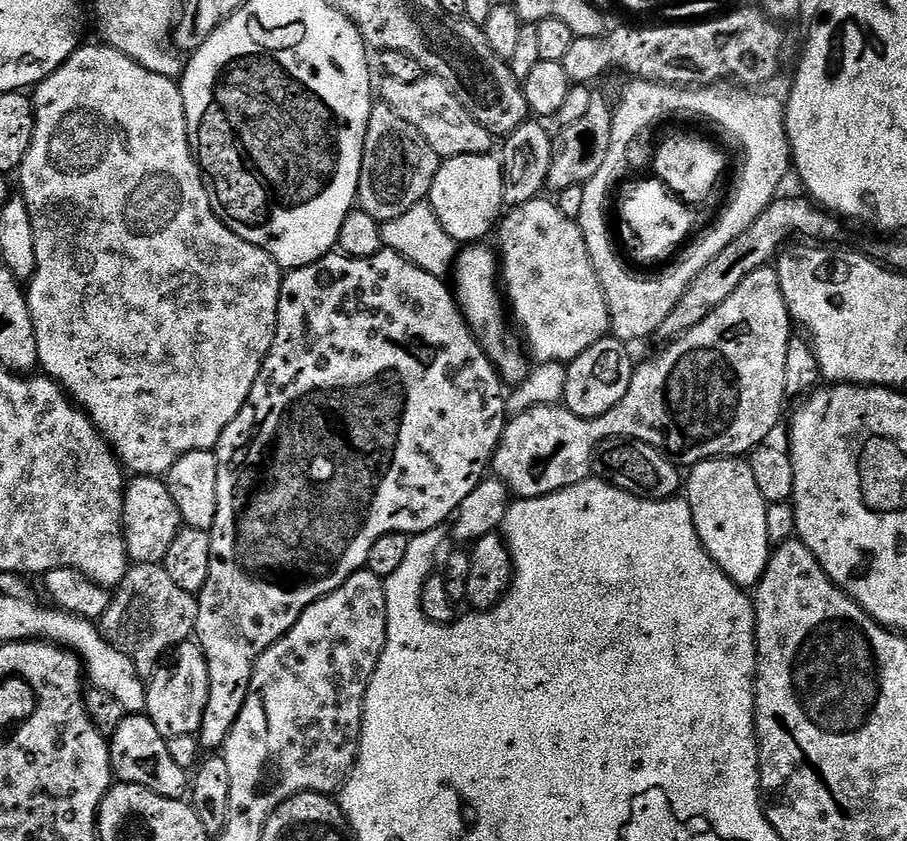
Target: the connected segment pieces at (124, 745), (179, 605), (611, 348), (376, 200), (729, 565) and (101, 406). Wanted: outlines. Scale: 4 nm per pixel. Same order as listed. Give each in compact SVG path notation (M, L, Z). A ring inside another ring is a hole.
M128 714L118 726L118 730L111 733L108 749L112 759L112 774L119 783L146 786L146 790L154 790L154 794L162 794L166 798L183 800L190 792L190 776L181 766L170 758L167 749L168 741L162 734L158 734L158 726L146 714Z
M133 563L120 587L115 589L112 604L102 619L102 631L105 638L111 644L116 645L118 651L126 654L126 658L130 658L130 662L134 662L137 670L142 674L151 674L156 671L161 661L175 649L176 645L185 643L195 633L199 609L199 599L193 593L182 590L182 586L176 585L174 578L170 578L170 574L166 574L163 563Z
M605 338L594 342L590 350L582 350L578 358L571 360L567 365L563 407L569 408L582 418L598 418L614 410L614 406L622 402L634 371L634 360L628 357L628 352L624 348L627 348L625 341Z
M380 102L373 107L366 130L366 142L362 154L362 174L360 175L359 207L367 210L378 221L393 220L410 206L421 203L431 190L436 171L442 157L418 134L410 122L398 118L394 110Z
M721 456L693 464L689 472L692 473L686 476L686 499L702 546L739 588L755 589L764 576L770 555L770 505L758 494L754 470L750 470L747 459Z
M103 42L95 43L96 44L88 45L85 43L83 46L77 47L76 52L66 63L61 64L58 70L54 70L54 74L50 74L41 84L37 84L34 89L34 107L36 110L34 138L30 142L30 150L26 150L26 158L21 162L18 169L18 177L20 176L20 188L18 188L18 192L19 195L23 196L30 212L30 226L34 226L34 258L36 259L36 269L26 288L28 309L32 315L34 334L38 342L39 367L43 369L47 375L51 376L52 379L83 408L84 413L92 419L92 425L103 434L104 439L108 441L109 446L112 447L113 452L115 452L116 456L120 459L121 465L123 465L129 473L137 476L155 476L160 478L167 474L174 466L174 462L178 462L178 458L182 458L186 453L207 452L215 449L217 442L222 438L222 430L226 430L226 426L230 426L230 422L234 422L238 410L242 410L242 406L250 398L250 390L258 378L260 365L264 363L264 359L268 356L270 346L274 342L282 269L280 265L276 263L276 259L274 259L273 256L266 254L266 250L262 250L258 246L254 246L250 242L238 238L238 234L234 234L234 230L226 227L218 218L215 210L212 209L213 193L206 183L204 173L200 171L200 166L197 164L194 155L194 149L188 140L186 106L182 102L179 83L171 76L154 74L150 70L146 70L141 64L134 62L126 54L122 54L118 50L108 47L108 45Z

